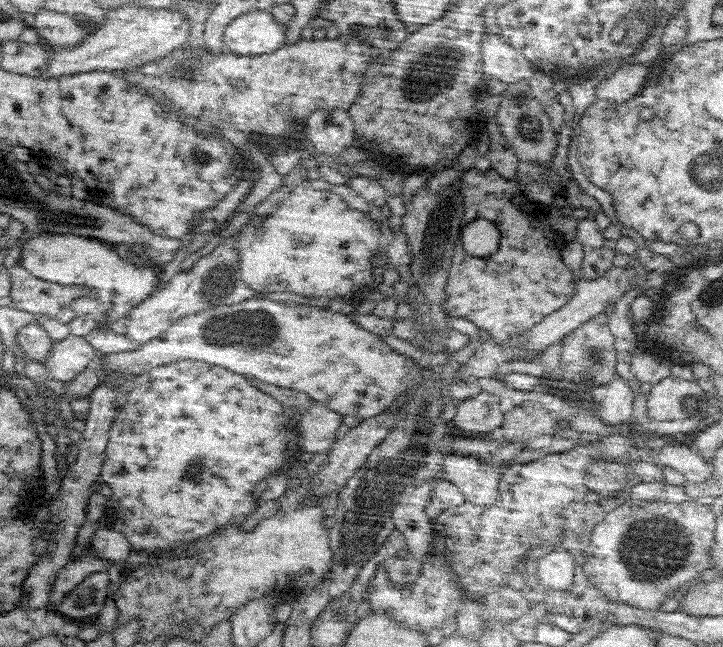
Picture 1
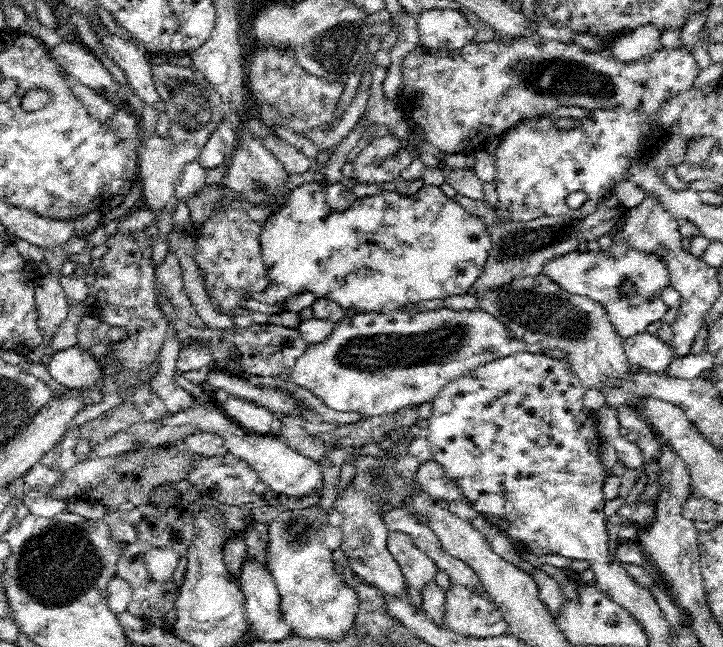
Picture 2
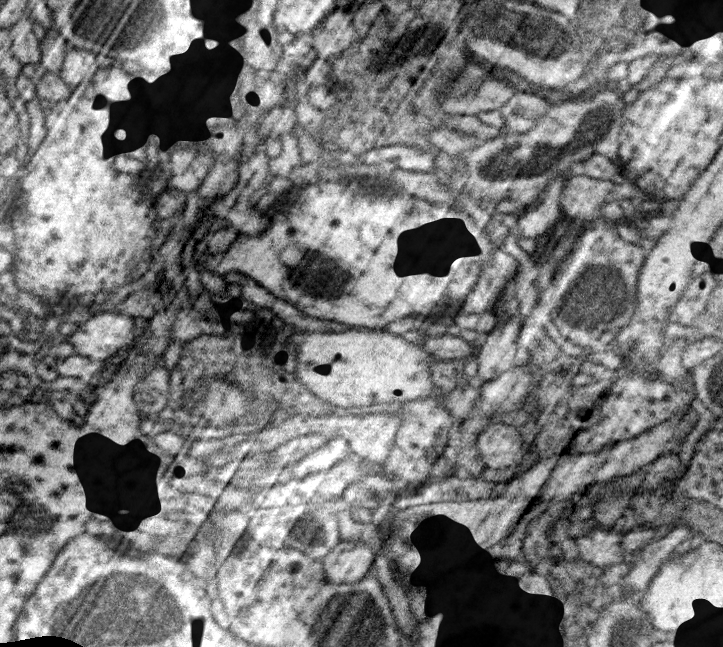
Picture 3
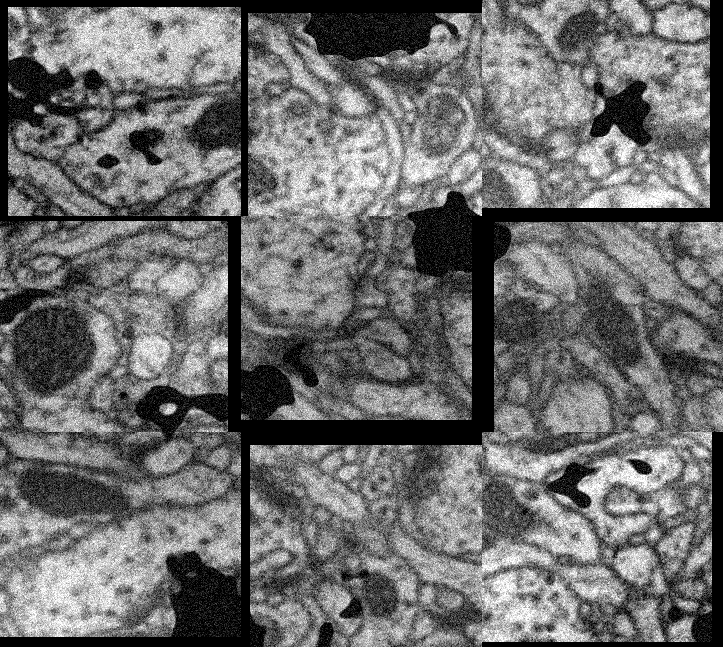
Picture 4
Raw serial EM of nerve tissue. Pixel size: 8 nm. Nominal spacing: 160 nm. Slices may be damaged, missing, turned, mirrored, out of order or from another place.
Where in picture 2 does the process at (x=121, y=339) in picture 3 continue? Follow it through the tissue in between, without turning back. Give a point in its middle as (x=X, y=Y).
(x=646, y=350)

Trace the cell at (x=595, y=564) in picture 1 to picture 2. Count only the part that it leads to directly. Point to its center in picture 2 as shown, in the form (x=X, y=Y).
(x=57, y=581)

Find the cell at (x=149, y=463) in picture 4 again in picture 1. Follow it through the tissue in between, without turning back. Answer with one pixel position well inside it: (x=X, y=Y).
(x=56, y=29)

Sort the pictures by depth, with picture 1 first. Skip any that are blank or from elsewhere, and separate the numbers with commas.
1, 4, 2, 3

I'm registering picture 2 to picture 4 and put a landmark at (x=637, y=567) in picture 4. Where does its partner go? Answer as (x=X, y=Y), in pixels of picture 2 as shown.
(x=648, y=357)

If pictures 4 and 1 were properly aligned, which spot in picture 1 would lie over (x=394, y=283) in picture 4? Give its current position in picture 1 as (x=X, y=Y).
(x=76, y=511)

